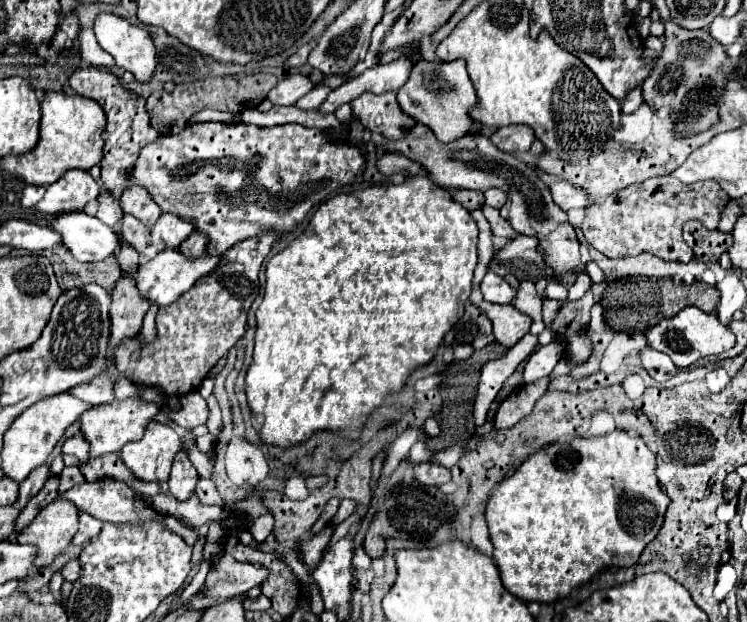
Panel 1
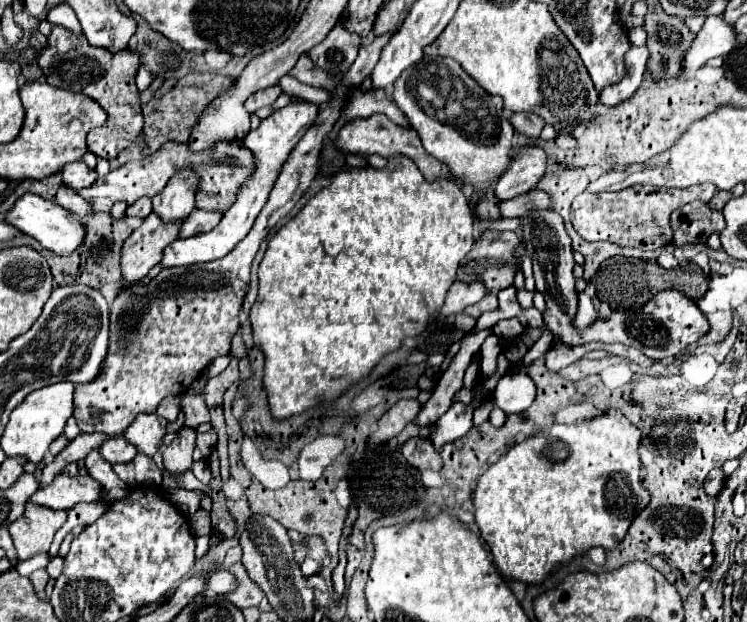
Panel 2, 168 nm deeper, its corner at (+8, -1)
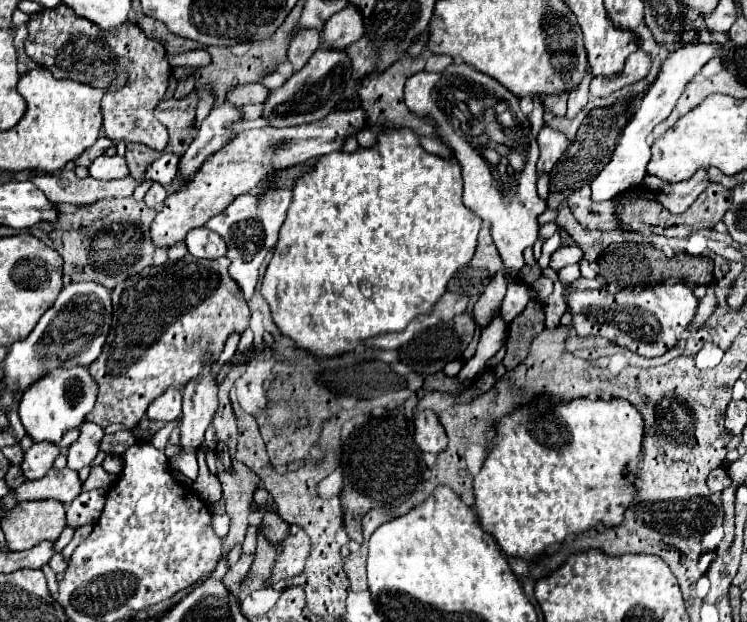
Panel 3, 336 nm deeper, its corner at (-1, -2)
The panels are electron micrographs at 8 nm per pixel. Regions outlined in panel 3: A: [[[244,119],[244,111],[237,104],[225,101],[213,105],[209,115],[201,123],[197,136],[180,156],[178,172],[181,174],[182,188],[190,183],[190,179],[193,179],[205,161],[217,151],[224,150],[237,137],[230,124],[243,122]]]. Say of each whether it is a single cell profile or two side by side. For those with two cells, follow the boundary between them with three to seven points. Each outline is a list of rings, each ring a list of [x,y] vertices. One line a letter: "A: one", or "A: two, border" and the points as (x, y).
A: one

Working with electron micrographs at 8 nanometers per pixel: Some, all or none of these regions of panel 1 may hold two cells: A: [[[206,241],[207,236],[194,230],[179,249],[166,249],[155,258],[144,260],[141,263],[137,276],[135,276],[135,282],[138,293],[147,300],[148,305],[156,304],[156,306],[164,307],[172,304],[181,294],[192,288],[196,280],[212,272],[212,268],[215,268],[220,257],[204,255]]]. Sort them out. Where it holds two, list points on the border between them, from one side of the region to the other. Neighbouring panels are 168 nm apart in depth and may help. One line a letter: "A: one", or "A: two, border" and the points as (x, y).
A: two, border (179, 248), (179, 251), (184, 256), (191, 259), (203, 255)

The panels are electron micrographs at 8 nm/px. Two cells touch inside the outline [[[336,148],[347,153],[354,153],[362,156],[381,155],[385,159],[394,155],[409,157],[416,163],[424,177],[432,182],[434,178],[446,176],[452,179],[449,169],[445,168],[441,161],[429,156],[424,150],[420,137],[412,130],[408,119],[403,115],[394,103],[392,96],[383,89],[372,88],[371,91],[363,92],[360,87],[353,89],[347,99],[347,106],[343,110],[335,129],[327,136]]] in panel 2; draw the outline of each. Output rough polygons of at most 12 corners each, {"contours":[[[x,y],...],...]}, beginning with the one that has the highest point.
{"contours":[[[351,91],[343,116],[328,134],[336,137],[349,119],[384,113],[399,127],[411,128],[388,91]],[[384,113],[343,123],[336,148],[362,156],[409,157],[424,177],[449,169],[429,156],[412,128]]]}

